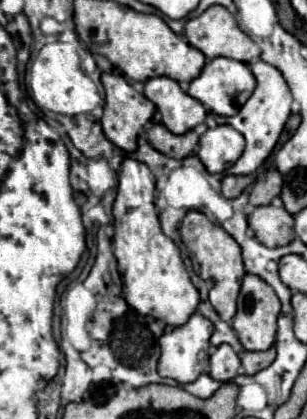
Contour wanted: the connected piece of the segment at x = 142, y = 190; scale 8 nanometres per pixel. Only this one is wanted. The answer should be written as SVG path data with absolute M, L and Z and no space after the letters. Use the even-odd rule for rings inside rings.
M125 157L121 163L117 197L113 203L113 253L119 263L125 301L141 315L163 319L167 325L179 327L197 311L199 291L189 279L179 247L161 231L153 205L155 191L155 177L147 165Z

